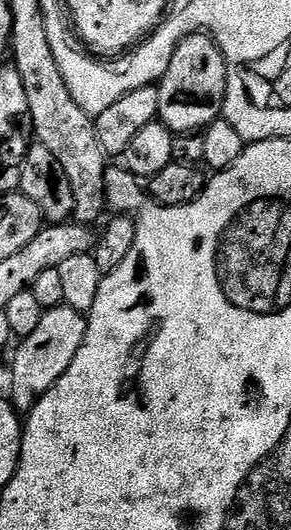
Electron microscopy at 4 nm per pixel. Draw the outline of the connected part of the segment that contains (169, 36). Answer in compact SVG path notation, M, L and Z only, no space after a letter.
M166 16L161 24L153 30L151 36L142 41L129 54L120 56L115 63L99 63L97 61L73 61L64 66L65 82L79 107L87 111L87 115L97 118L103 115L114 103L119 103L123 95L142 89L149 85L157 85L167 75L171 61L177 48L183 43L186 34L181 31L181 21L177 17Z

